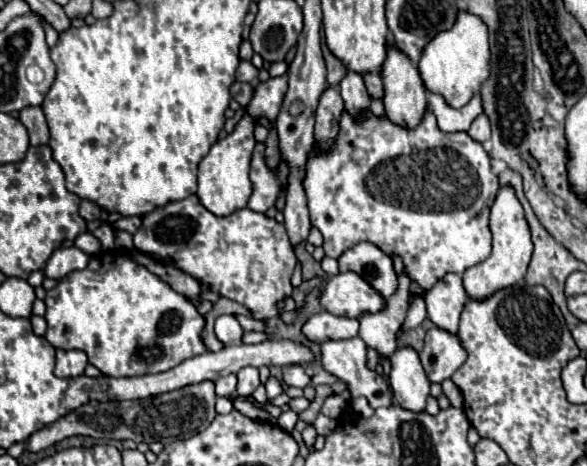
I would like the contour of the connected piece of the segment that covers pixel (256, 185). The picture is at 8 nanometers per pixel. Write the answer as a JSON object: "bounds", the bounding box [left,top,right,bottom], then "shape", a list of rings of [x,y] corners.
{"bounds":[247,143,289,213],"shape":[[[257,143],[255,151],[253,151],[253,159],[251,159],[253,195],[247,203],[247,207],[257,213],[265,213],[267,209],[271,209],[275,205],[281,187],[287,185],[287,175],[289,175],[289,167],[283,161],[277,171],[269,171],[269,167],[265,165],[265,159],[263,159],[263,151],[265,151],[265,145]]]}

